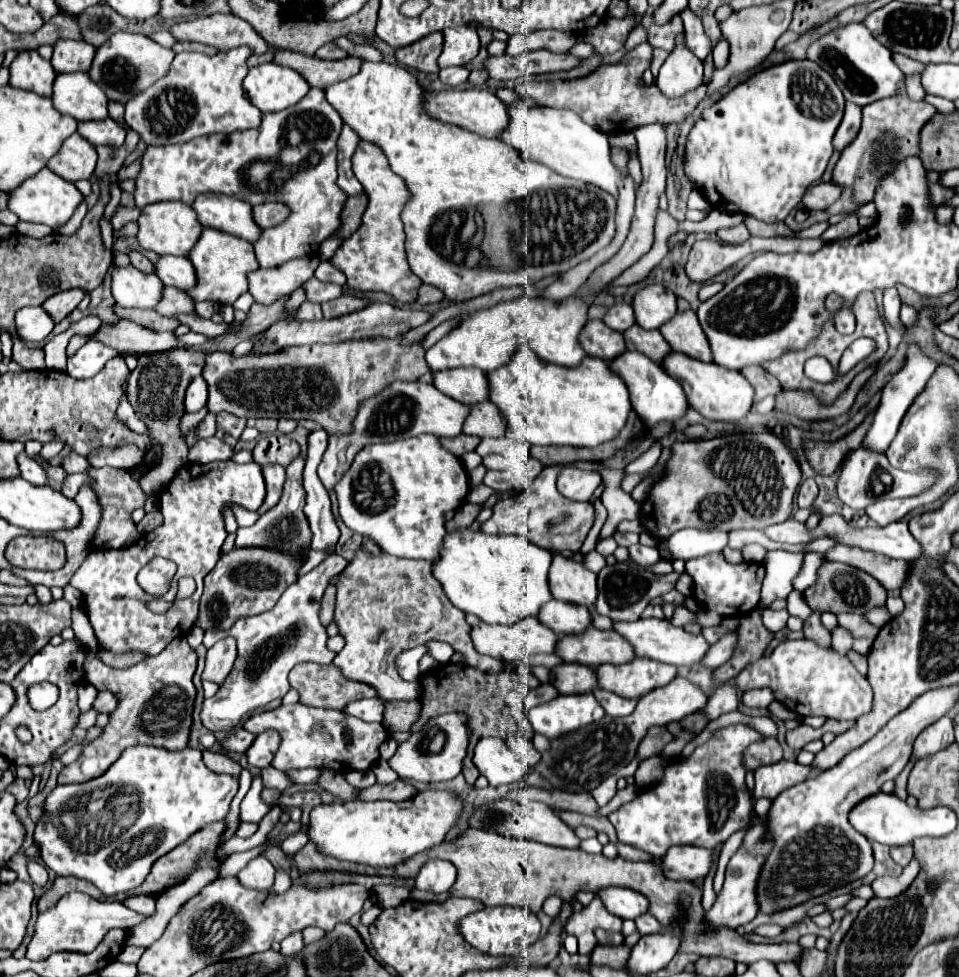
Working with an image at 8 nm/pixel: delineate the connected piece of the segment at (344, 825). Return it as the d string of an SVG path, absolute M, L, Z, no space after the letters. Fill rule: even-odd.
M422 791L412 799L406 801L342 801L342 803L332 803L332 805L318 805L312 815L310 815L310 841L318 845L318 849L324 855L332 855L344 861L356 861L356 863L366 863L374 867L392 867L408 857L426 851L438 843L444 841L448 829L458 821L462 813L462 801L456 799L452 793L446 791Z

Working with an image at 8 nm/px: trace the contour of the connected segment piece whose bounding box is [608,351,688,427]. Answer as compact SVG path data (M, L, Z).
M626 351L618 355L618 359L612 359L608 363L610 371L618 373L618 377L626 383L630 391L630 401L632 409L640 415L640 419L646 423L646 427L654 427L660 421L670 421L674 423L688 411L688 401L686 395L676 379L666 375L666 371L658 363L650 363L646 355L640 355L638 351Z

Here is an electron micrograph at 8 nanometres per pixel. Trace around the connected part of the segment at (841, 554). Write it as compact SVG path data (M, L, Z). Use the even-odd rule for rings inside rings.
M832 547L824 555L826 561L842 561L852 567L858 567L872 575L886 591L900 589L902 579L906 579L906 571L910 569L908 561L896 561L884 555L874 555L862 549L852 547Z

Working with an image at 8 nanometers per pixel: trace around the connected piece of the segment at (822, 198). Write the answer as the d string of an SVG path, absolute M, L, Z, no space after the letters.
M818 183L816 187L808 189L802 197L806 209L828 209L842 193L842 187L836 183Z

